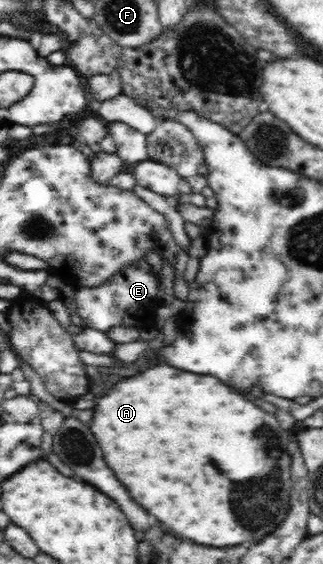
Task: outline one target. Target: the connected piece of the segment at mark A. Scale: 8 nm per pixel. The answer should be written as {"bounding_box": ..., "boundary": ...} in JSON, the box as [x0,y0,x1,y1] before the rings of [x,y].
{"bounding_box":[91,366,292,548],"boundary":[[[157,366],[157,368],[141,372],[139,376],[117,382],[117,386],[113,386],[103,398],[97,400],[97,408],[95,408],[94,414],[91,430],[93,430],[97,442],[103,448],[107,464],[111,464],[111,468],[115,468],[115,472],[119,472],[119,480],[123,480],[123,484],[127,484],[127,490],[131,492],[131,496],[135,496],[135,500],[139,500],[139,504],[149,514],[153,514],[159,522],[169,526],[179,536],[185,536],[185,538],[189,538],[197,544],[215,546],[215,548],[225,546],[226,548],[227,546],[237,546],[237,544],[249,542],[249,540],[265,538],[286,517],[285,514],[289,510],[289,486],[283,484],[281,478],[285,482],[289,482],[291,472],[289,472],[289,462],[285,466],[281,466],[281,460],[283,460],[283,456],[285,458],[292,456],[291,452],[287,450],[289,448],[287,444],[291,440],[291,432],[283,430],[279,422],[275,420],[275,416],[267,414],[265,410],[261,410],[253,402],[245,400],[235,390],[231,390],[229,386],[219,382],[215,376],[201,376],[201,374],[193,374],[193,372],[183,372],[183,370],[177,370],[173,366]]]}

